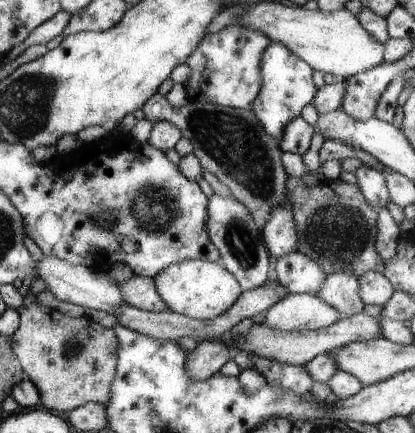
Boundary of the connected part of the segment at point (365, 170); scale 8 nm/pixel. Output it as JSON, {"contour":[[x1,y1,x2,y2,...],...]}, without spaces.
{"contour":[[360,166,356,170,356,178,368,204,371,204,372,208,376,210,386,208,392,198,390,198,390,190,388,190,386,179,382,173,372,167]]}

